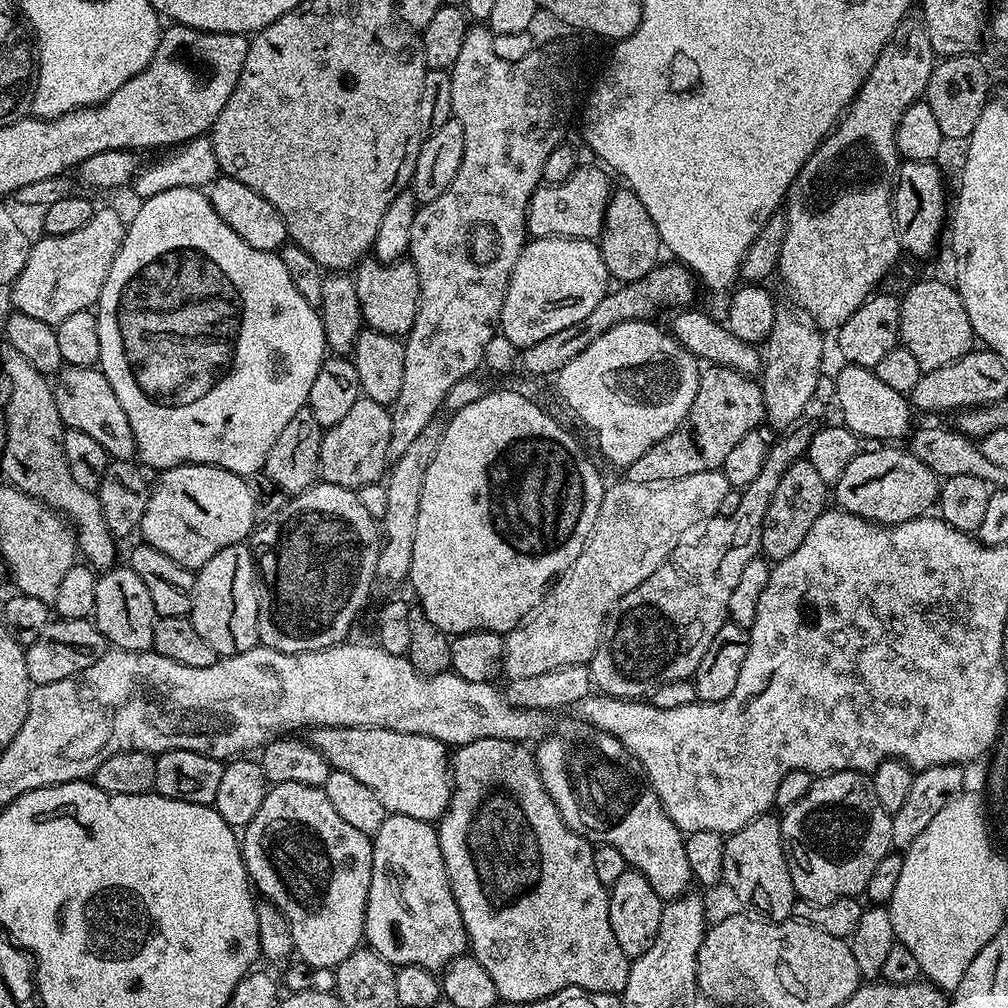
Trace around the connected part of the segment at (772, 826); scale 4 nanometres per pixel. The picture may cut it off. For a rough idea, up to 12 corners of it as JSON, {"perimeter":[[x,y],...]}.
{"perimeter":[[779,819],[724,841],[723,883],[753,913],[786,920],[798,904]]}

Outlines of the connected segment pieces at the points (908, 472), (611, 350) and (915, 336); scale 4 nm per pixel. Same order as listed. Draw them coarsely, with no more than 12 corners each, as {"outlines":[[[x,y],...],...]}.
{"outlines":[[[904,446],[859,452],[834,485],[845,512],[901,524],[941,477]],[[631,320],[554,377],[620,470],[688,417],[701,365]],[[920,280],[900,300],[900,344],[921,373],[973,351],[949,281]]]}

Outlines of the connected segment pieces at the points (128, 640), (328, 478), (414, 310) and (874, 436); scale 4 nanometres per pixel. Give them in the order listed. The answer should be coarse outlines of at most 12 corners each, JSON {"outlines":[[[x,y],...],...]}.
{"outlines":[[[132,568],[99,573],[94,623],[113,649],[149,651],[154,602]],[[361,395],[325,431],[319,479],[353,490],[390,464],[391,417]],[[365,258],[354,279],[365,325],[407,337],[420,309],[411,259]],[[875,371],[835,373],[843,427],[868,442],[900,442],[914,409]]]}

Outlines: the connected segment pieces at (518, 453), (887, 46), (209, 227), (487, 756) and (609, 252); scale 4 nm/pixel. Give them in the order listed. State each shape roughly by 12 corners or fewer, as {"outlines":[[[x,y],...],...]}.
{"outlines":[[[520,392],[451,413],[408,580],[450,638],[506,634],[606,480]],[[905,16],[788,188],[778,277],[835,330],[902,249],[896,131],[934,63]],[[201,189],[127,221],[94,306],[139,459],[247,478],[319,311]],[[535,755],[450,756],[471,955],[512,1006],[623,993],[593,845]],[[627,186],[613,191],[598,237],[613,281],[661,263],[658,226]]]}

